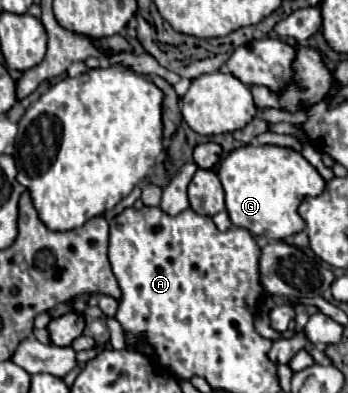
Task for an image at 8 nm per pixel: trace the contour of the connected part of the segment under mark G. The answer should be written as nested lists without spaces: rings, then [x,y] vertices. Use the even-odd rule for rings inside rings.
[[[242,145],[234,149],[220,165],[218,177],[226,193],[226,211],[236,227],[268,239],[286,239],[306,229],[298,207],[308,195],[324,191],[324,179],[294,149],[278,145]]]

